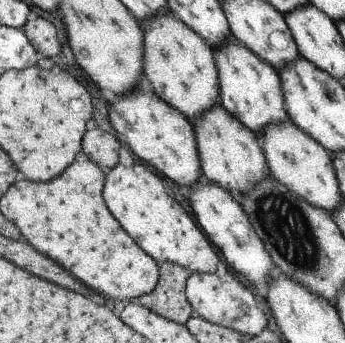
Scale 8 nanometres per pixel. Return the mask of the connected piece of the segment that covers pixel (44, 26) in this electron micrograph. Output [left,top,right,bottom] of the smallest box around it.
[21,17,61,58]

